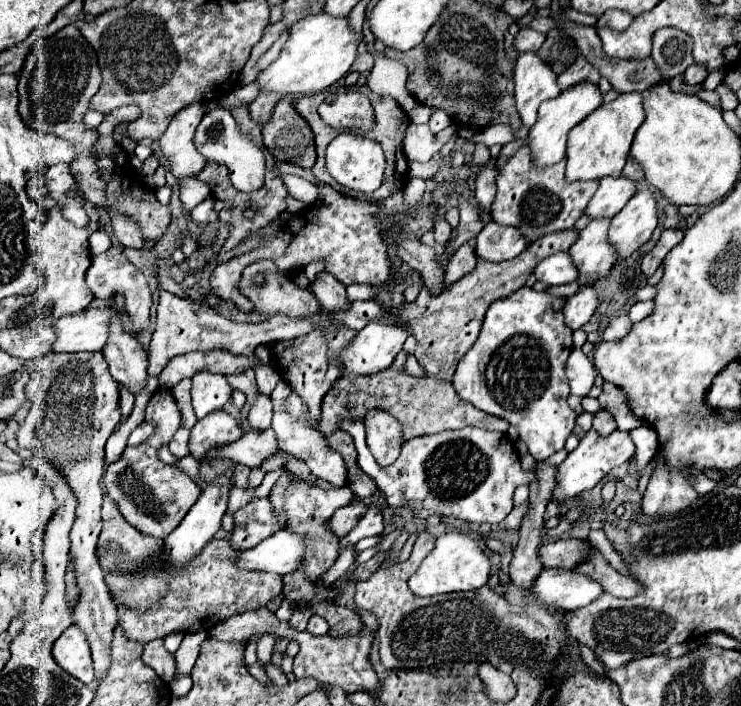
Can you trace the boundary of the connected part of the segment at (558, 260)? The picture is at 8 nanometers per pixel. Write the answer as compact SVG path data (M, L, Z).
M557 252L557 254L541 260L541 264L537 264L537 268L535 268L535 278L539 282L545 282L547 286L559 286L559 284L573 282L577 278L577 274L579 274L579 270L575 268L575 264L567 252Z

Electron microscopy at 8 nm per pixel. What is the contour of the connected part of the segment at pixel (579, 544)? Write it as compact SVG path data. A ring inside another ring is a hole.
M561 538L549 544L543 544L539 550L541 566L545 568L573 568L587 558L587 544L583 540Z

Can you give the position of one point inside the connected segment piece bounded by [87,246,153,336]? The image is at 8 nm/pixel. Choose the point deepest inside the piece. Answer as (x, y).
(110, 273)

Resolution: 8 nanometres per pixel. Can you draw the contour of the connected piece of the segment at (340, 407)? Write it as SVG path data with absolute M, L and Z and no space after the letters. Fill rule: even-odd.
M401 350L395 358L395 362L387 368L381 370L375 376L359 376L353 380L337 380L333 387L323 398L321 405L321 422L318 430L323 432L323 436L333 434L339 430L339 422L343 420L345 412L349 412L353 418L365 418L365 414L373 408L381 408L395 416L401 422L403 428L403 438L410 440L415 436L425 436L425 434L437 434L443 430L453 430L453 428L465 428L465 426L479 426L485 430L495 430L495 432L507 432L509 424L497 416L491 416L487 412L481 412L469 402L461 402L457 392L453 390L453 384L441 382L441 380L425 380L425 378L415 378L403 372L407 352Z

